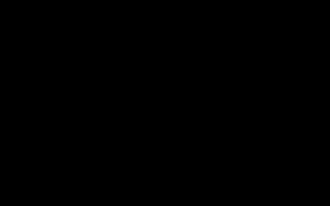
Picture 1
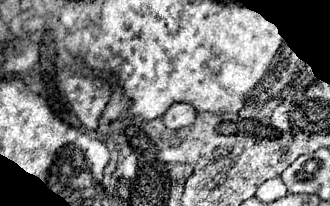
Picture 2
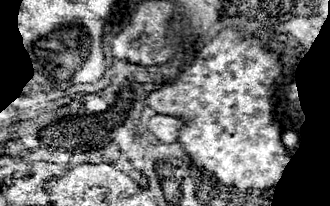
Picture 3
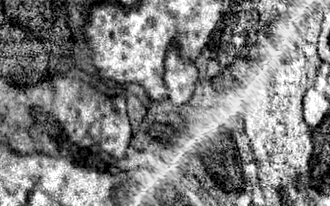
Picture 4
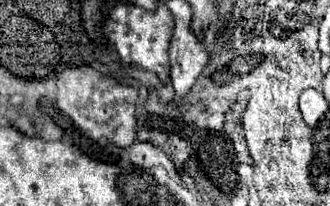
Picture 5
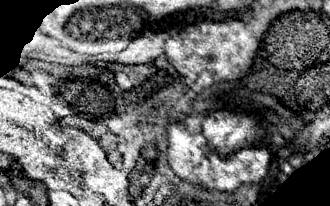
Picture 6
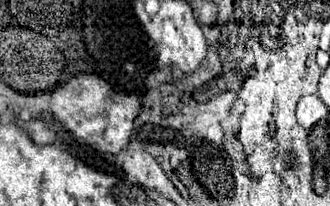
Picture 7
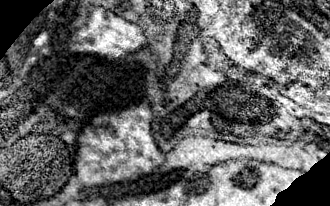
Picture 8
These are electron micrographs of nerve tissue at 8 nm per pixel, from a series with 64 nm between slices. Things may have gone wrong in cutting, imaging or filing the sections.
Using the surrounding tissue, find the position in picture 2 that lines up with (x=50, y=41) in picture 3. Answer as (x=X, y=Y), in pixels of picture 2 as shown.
(x=57, y=185)

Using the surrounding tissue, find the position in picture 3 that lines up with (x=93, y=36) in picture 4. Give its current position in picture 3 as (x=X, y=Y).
(x=242, y=54)

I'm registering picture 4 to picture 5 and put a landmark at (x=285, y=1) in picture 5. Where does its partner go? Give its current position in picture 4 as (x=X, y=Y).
(x=277, y=6)

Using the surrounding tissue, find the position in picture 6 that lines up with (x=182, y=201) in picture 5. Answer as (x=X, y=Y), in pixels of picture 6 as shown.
(x=83, y=43)

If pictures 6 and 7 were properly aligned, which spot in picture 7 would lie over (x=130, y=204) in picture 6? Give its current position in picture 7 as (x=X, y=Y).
(x=260, y=68)

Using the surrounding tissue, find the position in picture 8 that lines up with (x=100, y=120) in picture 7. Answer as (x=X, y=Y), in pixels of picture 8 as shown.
(x=127, y=154)

